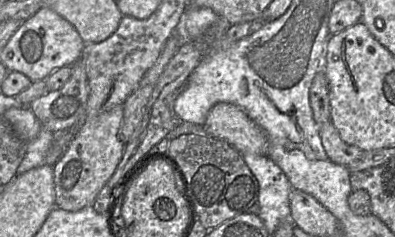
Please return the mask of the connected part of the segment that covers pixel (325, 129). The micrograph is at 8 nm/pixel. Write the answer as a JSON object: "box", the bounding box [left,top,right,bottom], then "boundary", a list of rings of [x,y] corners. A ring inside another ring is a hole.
{"box":[318,121,363,167],"boundary":[[[331,121],[318,125],[318,133],[323,149],[331,162],[347,167],[351,162],[361,157],[363,151],[346,144],[340,138]]]}

